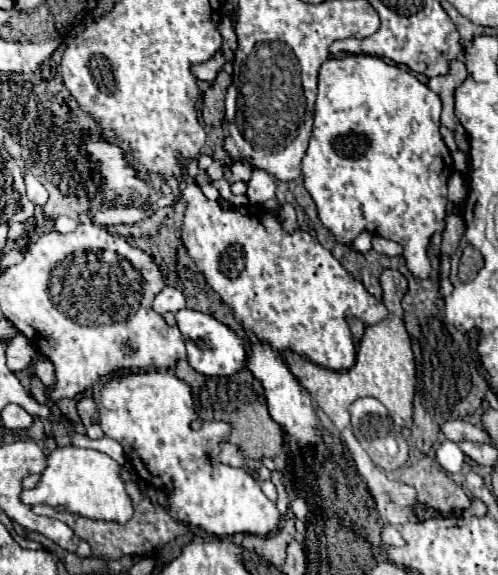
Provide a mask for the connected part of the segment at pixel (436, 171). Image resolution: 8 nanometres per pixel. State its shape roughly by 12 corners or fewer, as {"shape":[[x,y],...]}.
{"shape":[[372,55],[318,73],[304,187],[426,279],[454,171],[440,97]]}

